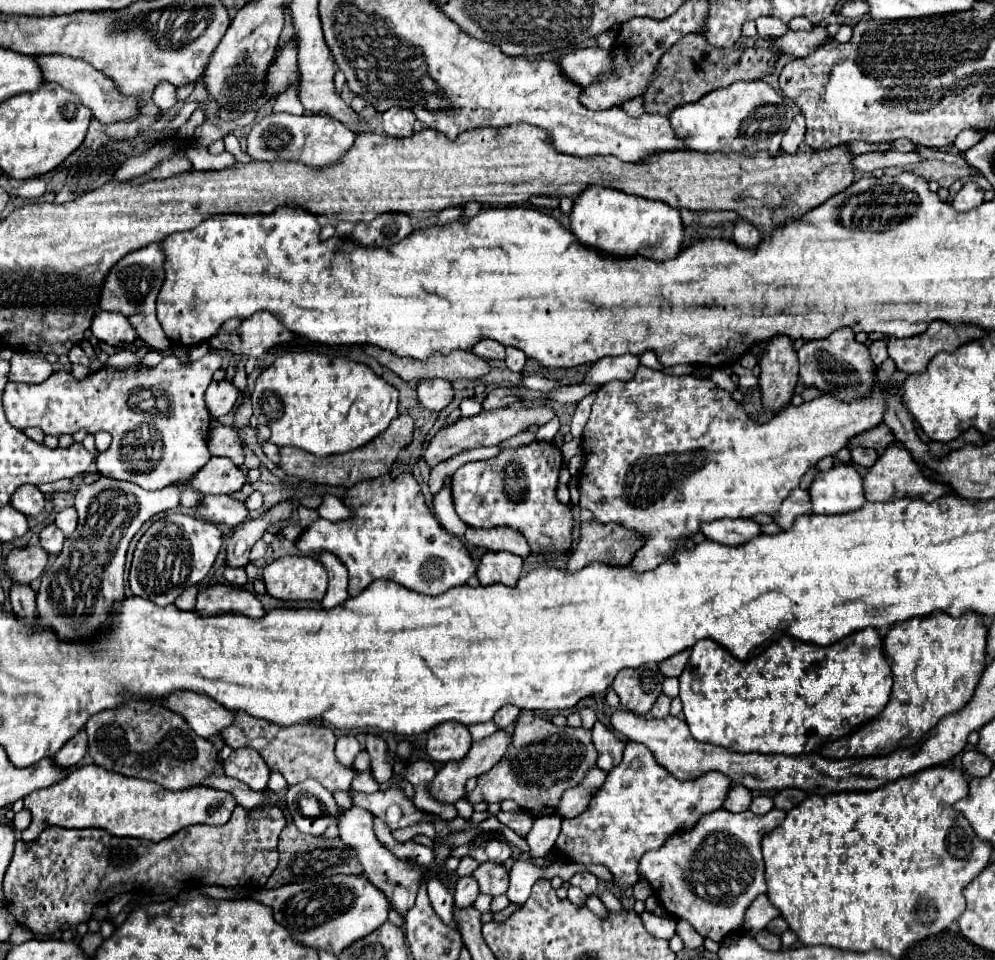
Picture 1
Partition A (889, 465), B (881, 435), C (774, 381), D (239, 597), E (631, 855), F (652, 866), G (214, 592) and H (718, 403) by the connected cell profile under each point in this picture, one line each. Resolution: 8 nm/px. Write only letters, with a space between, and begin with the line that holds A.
A
B
C
D G
E
F
H

